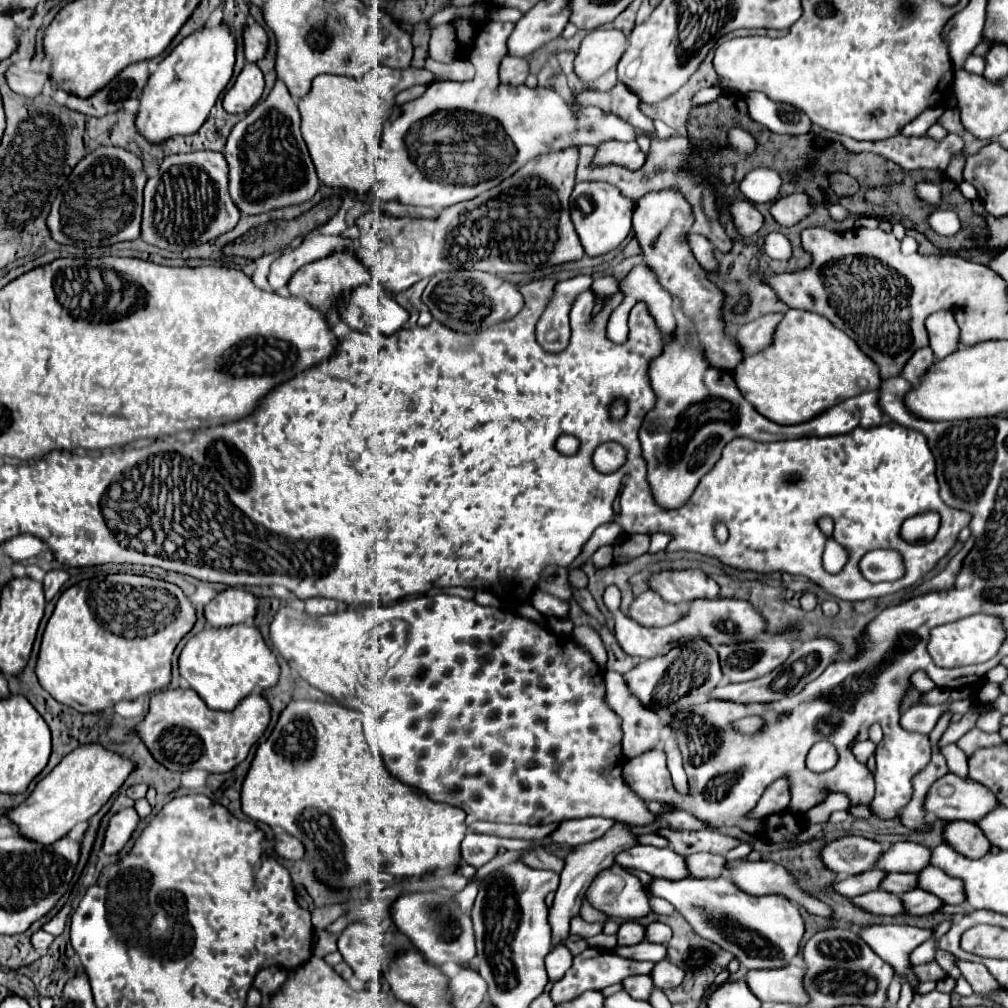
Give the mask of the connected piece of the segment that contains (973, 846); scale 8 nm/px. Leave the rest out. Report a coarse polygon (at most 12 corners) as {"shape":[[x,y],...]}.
{"shape":[[951,821],[945,841],[969,859],[991,849],[979,825]]}

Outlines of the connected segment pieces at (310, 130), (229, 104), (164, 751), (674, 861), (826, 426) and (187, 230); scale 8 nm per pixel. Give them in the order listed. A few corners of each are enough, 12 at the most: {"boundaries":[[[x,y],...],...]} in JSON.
{"boundaries":[[[427,69],[319,75],[301,135],[327,187],[371,193],[383,109]],[[255,63],[223,95],[227,113],[247,113],[263,95]],[[165,689],[133,733],[169,771],[227,773],[265,733],[251,693],[211,711]],[[635,845],[615,857],[651,877],[689,877],[685,857],[669,847]],[[689,335],[649,367],[639,439],[657,503],[679,507],[737,437],[881,425],[879,391],[773,423]],[[223,153],[169,155],[145,185],[141,239],[179,253],[241,213]]]}

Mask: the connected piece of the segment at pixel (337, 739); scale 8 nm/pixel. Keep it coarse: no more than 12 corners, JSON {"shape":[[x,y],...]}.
{"shape":[[295,699],[243,813],[331,887],[455,871],[465,813],[377,763],[361,713]]}

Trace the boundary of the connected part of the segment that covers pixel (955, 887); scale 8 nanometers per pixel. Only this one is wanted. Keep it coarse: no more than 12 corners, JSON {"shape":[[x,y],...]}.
{"shape":[[931,865],[919,873],[919,887],[945,903],[965,901],[963,881]]}

